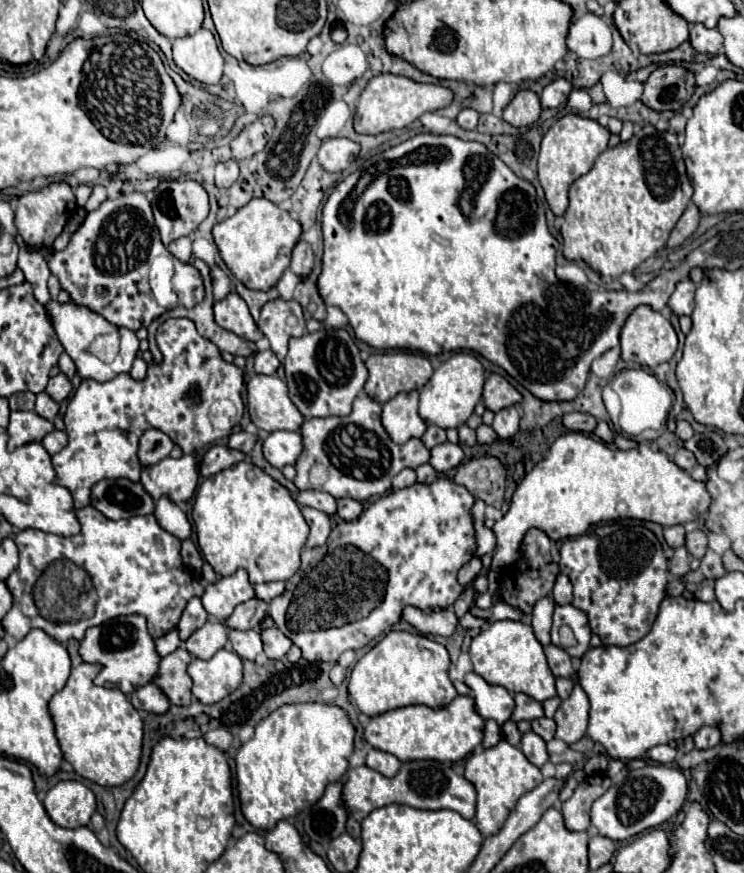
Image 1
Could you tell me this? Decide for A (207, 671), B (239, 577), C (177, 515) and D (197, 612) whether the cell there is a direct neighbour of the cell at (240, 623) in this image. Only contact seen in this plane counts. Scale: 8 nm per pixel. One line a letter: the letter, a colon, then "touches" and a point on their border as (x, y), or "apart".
A: apart
B: touches (236, 606)
C: apart
D: apart

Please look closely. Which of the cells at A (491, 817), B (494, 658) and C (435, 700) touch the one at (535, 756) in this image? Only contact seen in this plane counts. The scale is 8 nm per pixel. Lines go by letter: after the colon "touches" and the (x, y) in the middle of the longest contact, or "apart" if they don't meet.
A: touches (527, 758)
B: apart
C: apart

